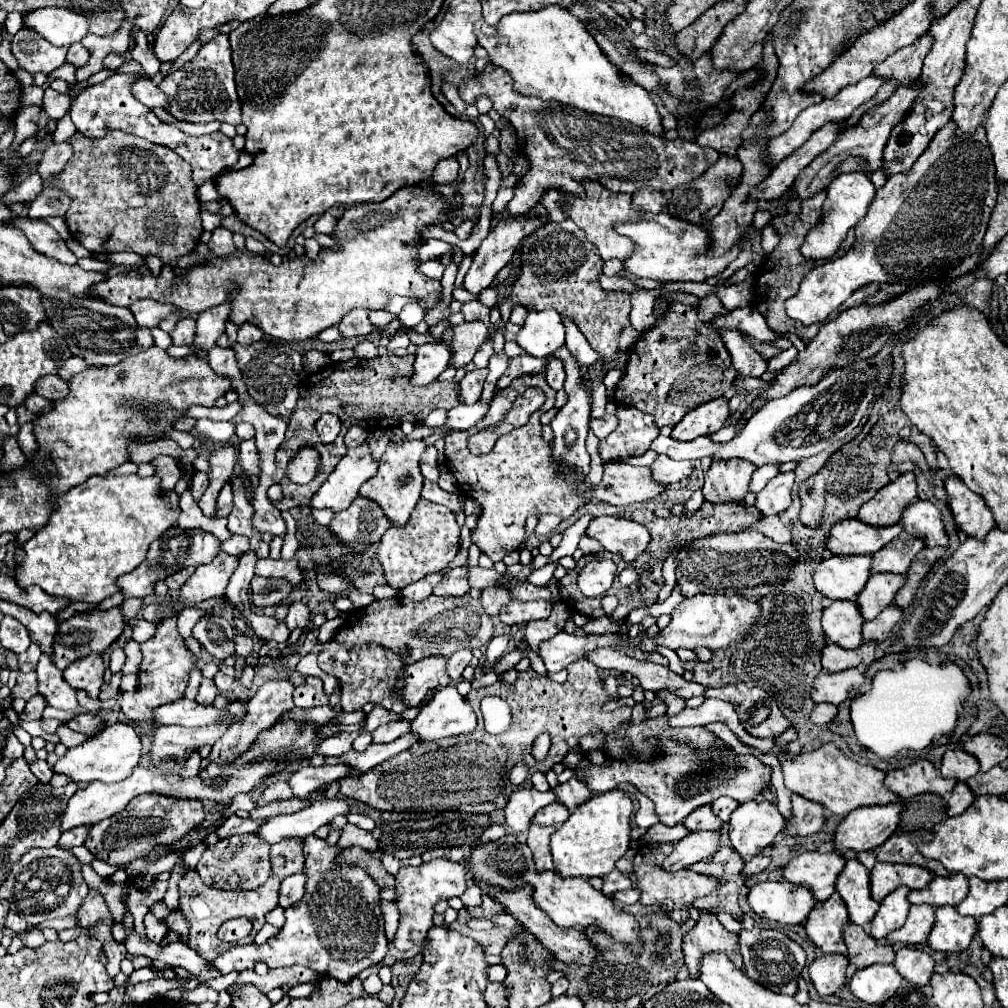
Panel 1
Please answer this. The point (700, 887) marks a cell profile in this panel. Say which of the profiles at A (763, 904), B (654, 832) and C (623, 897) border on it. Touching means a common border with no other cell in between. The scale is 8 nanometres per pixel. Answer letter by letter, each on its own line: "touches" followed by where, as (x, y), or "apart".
A: apart
B: touches (658, 842)
C: touches (640, 893)

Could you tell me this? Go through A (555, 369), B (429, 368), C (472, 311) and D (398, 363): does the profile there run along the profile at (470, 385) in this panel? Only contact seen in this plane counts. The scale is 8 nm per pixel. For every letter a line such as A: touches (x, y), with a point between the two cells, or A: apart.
A: apart
B: apart
C: apart
D: touches (458, 393)

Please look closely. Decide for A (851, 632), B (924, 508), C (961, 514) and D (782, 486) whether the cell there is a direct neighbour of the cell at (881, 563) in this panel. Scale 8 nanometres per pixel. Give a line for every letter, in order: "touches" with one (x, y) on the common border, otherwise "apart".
A: apart
B: touches (916, 536)
C: apart
D: apart

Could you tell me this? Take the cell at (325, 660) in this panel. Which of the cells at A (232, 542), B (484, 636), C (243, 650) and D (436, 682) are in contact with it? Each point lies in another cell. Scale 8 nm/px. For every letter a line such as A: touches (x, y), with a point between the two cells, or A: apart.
A: apart
B: touches (372, 643)
C: apart
D: touches (403, 699)

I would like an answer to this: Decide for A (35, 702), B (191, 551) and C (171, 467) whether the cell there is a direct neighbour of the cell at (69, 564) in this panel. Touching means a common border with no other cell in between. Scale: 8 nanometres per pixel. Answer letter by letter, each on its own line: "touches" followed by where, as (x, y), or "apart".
A: apart
B: touches (141, 563)
C: touches (161, 483)

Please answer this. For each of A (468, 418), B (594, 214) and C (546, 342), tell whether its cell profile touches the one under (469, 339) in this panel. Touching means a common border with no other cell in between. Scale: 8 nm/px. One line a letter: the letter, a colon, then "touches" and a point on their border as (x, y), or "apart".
A: apart
B: apart
C: apart

